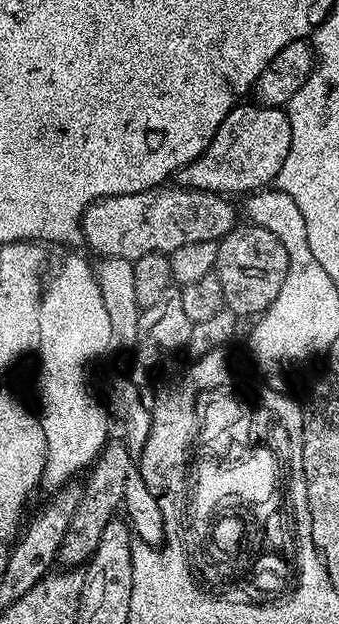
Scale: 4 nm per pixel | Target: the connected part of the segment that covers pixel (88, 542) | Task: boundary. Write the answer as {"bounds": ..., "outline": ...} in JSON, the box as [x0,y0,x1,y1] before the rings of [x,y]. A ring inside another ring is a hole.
{"bounds":[56,440,135,568],"outline":[[[110,440],[105,443],[104,448],[93,461],[93,465],[88,467],[87,473],[84,475],[86,478],[80,487],[81,499],[78,502],[77,511],[71,516],[70,524],[63,533],[62,543],[59,544],[56,561],[60,565],[65,565],[62,567],[77,568],[88,563],[92,558],[95,548],[99,548],[99,539],[103,536],[103,528],[107,528],[107,524],[114,521],[116,514],[113,513],[117,509],[117,512],[120,511],[126,501],[127,472],[133,467],[135,467],[135,458],[129,454],[124,441]]]}

